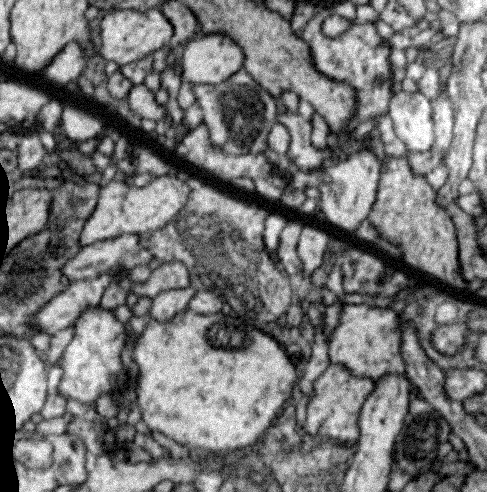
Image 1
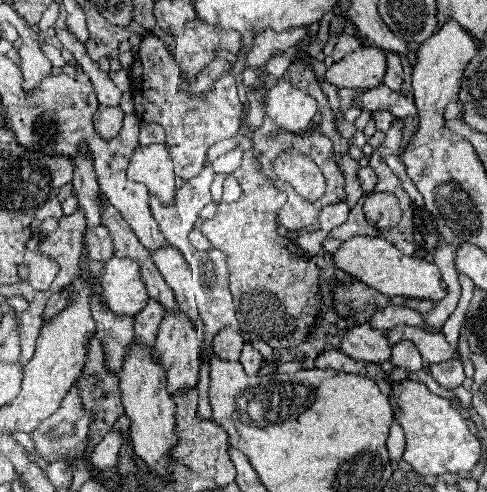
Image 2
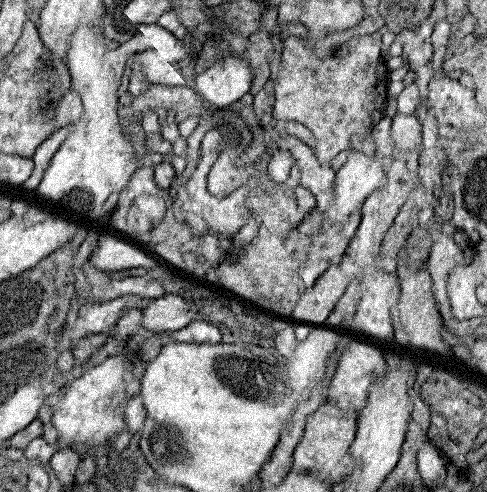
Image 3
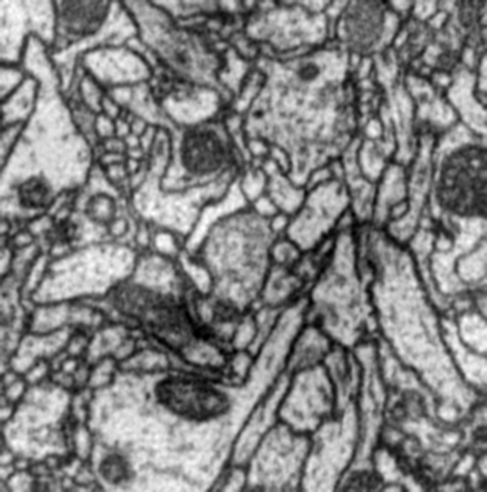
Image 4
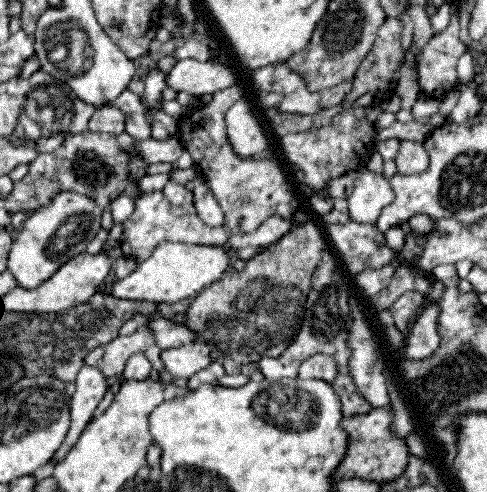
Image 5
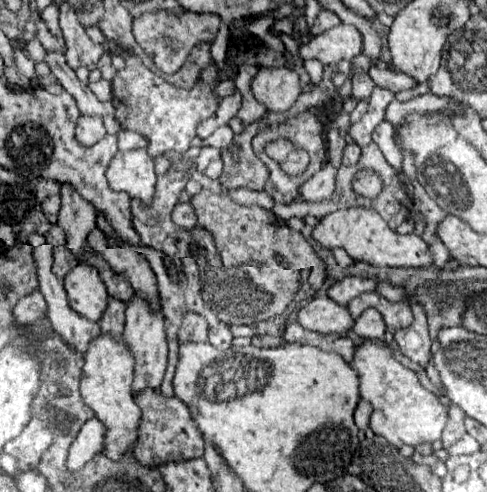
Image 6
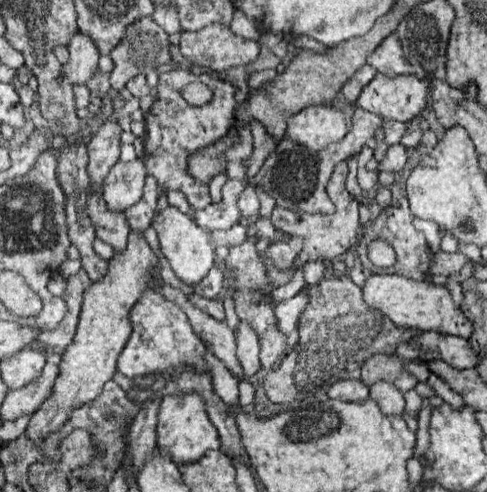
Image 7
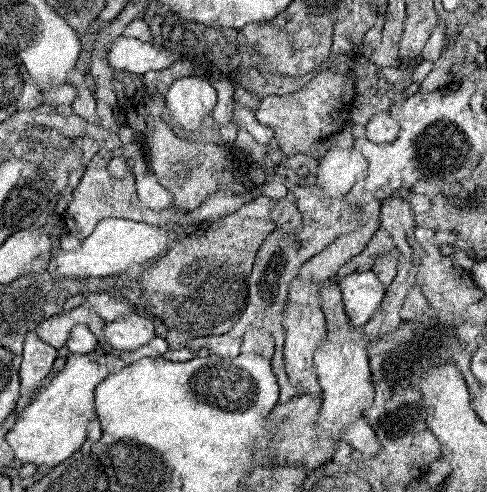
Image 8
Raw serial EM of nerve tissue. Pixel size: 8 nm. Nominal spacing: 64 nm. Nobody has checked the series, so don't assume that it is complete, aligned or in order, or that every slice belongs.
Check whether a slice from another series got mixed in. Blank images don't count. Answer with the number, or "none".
none

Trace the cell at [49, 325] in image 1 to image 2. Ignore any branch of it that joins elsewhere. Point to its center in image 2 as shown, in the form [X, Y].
[433, 348]

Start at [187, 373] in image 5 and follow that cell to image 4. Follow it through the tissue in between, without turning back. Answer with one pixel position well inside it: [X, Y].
[113, 341]

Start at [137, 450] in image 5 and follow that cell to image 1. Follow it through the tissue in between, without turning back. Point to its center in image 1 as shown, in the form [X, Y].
[92, 363]

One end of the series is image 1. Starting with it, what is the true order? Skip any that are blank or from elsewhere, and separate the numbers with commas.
1, 7, 4, 3, 2, 6, 8, 5

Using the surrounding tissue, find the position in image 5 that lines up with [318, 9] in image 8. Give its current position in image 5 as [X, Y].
[338, 45]

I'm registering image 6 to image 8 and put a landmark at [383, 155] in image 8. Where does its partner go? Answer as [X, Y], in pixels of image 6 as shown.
[87, 154]

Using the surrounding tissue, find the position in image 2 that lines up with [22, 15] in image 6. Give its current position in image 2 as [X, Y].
[44, 0]

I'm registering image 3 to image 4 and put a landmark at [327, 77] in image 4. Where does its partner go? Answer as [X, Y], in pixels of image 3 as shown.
[359, 57]

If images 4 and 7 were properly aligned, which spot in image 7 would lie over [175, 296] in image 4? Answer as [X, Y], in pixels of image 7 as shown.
[320, 324]

